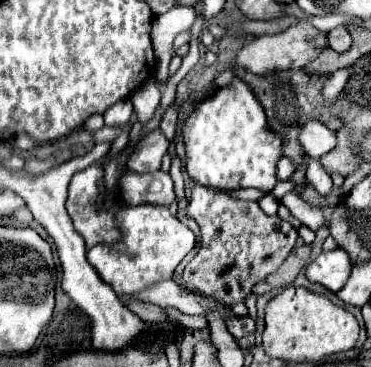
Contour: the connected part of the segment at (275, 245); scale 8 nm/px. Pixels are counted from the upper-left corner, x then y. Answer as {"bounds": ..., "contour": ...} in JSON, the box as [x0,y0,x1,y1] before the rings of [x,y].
{"bounds":[181,184,297,306],"contour":[[[199,184],[193,188],[187,212],[199,224],[201,250],[185,266],[181,286],[185,290],[211,296],[227,306],[245,302],[253,286],[283,264],[297,240],[297,230],[289,222],[279,216],[267,216],[257,202],[235,200]]]}

